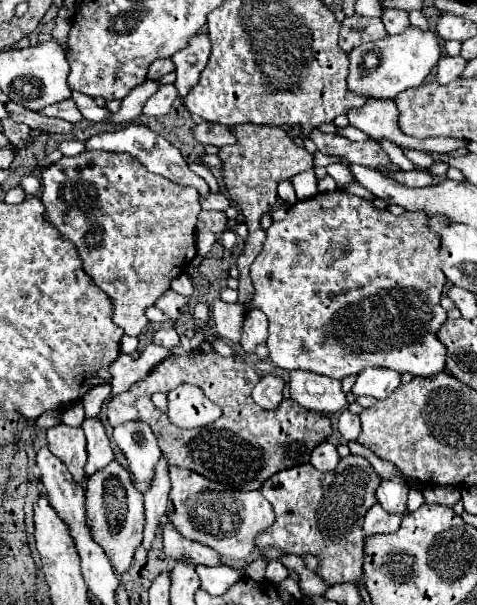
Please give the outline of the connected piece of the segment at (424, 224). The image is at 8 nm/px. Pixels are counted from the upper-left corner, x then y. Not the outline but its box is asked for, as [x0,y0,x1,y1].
[250,189,448,379]

